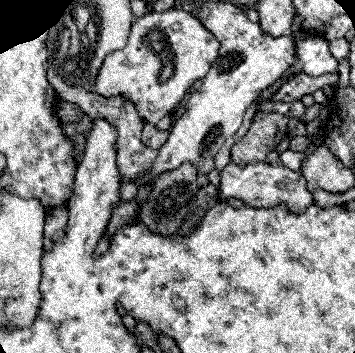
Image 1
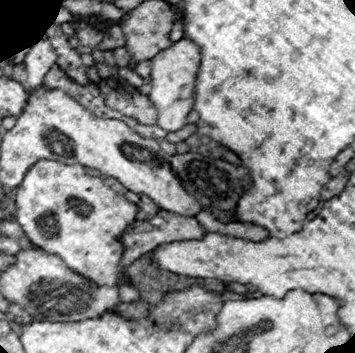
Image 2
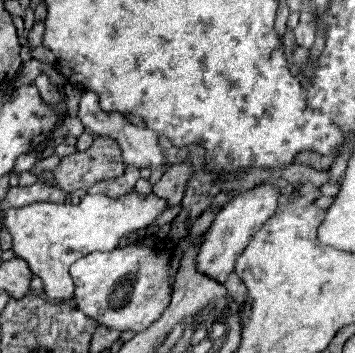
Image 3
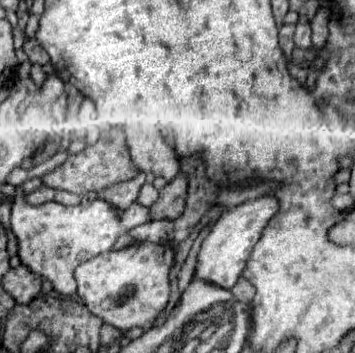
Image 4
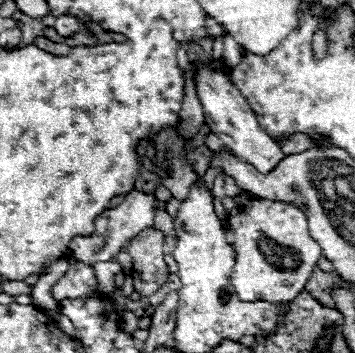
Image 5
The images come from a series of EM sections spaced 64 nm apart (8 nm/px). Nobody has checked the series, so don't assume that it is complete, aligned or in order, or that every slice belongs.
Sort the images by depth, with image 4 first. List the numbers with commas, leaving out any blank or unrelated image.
4, 3, 5, 1, 2

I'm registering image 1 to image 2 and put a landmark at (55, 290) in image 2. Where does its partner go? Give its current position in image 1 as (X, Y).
(84, 37)

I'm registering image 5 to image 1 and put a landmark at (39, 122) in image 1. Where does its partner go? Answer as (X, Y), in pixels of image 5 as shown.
(313, 116)

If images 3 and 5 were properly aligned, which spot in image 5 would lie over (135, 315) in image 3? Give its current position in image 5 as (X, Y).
(304, 248)

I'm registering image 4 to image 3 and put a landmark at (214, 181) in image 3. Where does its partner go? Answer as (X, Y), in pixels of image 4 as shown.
(219, 181)

